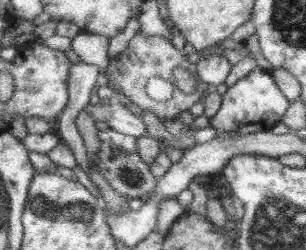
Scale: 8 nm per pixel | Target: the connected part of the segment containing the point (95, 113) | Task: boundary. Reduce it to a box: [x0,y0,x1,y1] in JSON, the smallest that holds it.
[83,102,152,139]

